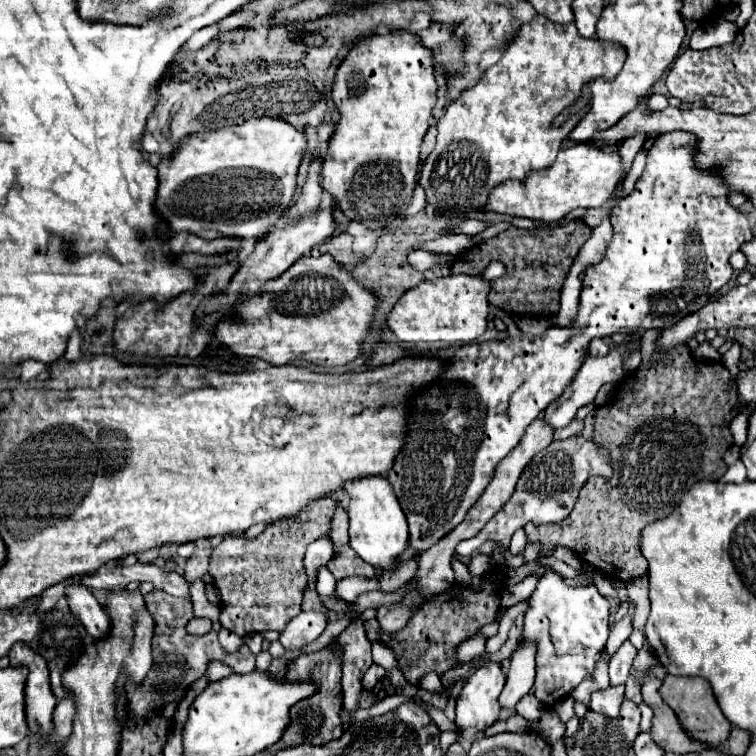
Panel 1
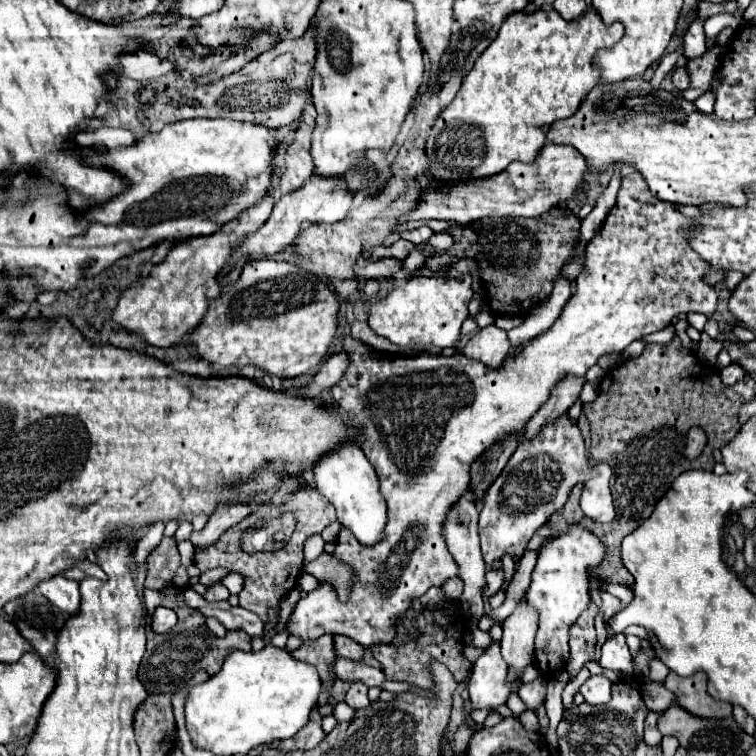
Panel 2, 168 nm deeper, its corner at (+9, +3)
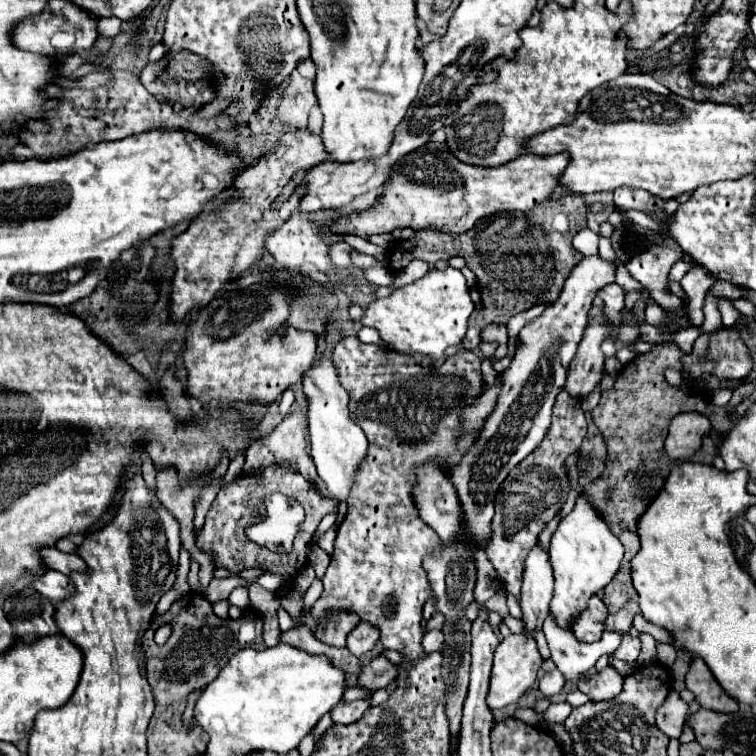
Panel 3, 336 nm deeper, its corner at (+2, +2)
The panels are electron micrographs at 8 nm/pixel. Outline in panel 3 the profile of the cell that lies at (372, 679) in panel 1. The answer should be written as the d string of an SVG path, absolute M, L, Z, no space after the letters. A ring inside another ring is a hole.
M355 700L355 702L341 702L331 712L333 724L353 724L357 722L363 712L369 708L369 700Z

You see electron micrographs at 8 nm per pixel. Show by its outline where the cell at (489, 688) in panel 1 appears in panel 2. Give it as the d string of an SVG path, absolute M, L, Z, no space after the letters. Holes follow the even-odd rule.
M492 643L486 653L472 665L468 693L472 709L496 709L506 703L510 689L504 685L506 663L500 655L500 645Z

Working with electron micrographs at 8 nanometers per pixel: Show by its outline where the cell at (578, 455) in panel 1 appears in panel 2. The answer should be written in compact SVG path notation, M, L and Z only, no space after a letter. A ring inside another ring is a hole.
M566 415L546 425L542 433L526 441L510 457L510 465L502 469L498 479L486 491L480 511L480 541L486 563L496 563L504 553L520 557L532 535L546 525L546 521L564 507L570 489L576 483L584 483L586 501L596 501L596 513L590 519L600 523L612 523L616 517L612 493L610 493L612 469L604 461L594 463L586 457L584 439L578 425L570 423Z

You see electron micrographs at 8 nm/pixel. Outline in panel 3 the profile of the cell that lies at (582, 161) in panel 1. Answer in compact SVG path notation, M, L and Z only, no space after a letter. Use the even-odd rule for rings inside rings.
M429 142L393 166L389 184L383 184L379 204L363 212L341 214L341 218L337 218L329 230L335 234L355 234L361 238L385 234L393 228L433 228L439 232L461 234L487 214L501 210L531 210L535 204L549 198L551 190L557 186L557 176L567 164L569 154L561 152L555 156L523 154L517 158L517 162L509 162L509 166L481 168L457 160L445 142Z

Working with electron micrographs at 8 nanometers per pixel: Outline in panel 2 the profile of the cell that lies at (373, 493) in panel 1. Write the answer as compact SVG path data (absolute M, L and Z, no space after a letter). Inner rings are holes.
M354 443L342 445L340 449L328 453L314 465L314 477L316 477L316 489L336 507L338 521L344 529L350 529L354 537L364 547L372 547L384 537L384 527L388 521L386 513L386 501L380 491L378 475L374 473L374 467L362 453L362 449Z

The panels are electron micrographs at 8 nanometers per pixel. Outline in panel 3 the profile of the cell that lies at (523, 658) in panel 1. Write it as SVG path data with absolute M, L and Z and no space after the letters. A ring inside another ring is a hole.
M537 544L525 560L523 586L521 586L521 610L527 630L543 626L553 598L553 568L549 554Z

